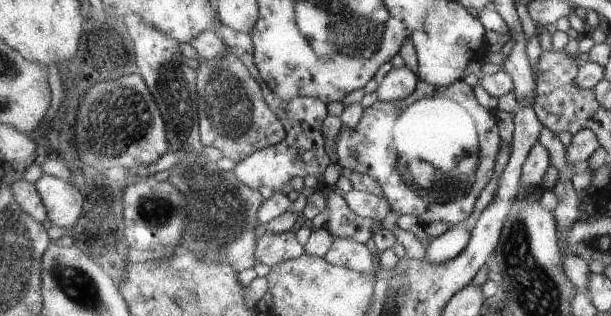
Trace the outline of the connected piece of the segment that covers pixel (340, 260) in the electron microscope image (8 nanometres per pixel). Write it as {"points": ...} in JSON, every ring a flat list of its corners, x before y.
{"points":[[337,238,324,259,332,265,344,266,360,273,373,271,381,275,381,271,385,270,369,251,367,245,350,238]]}

